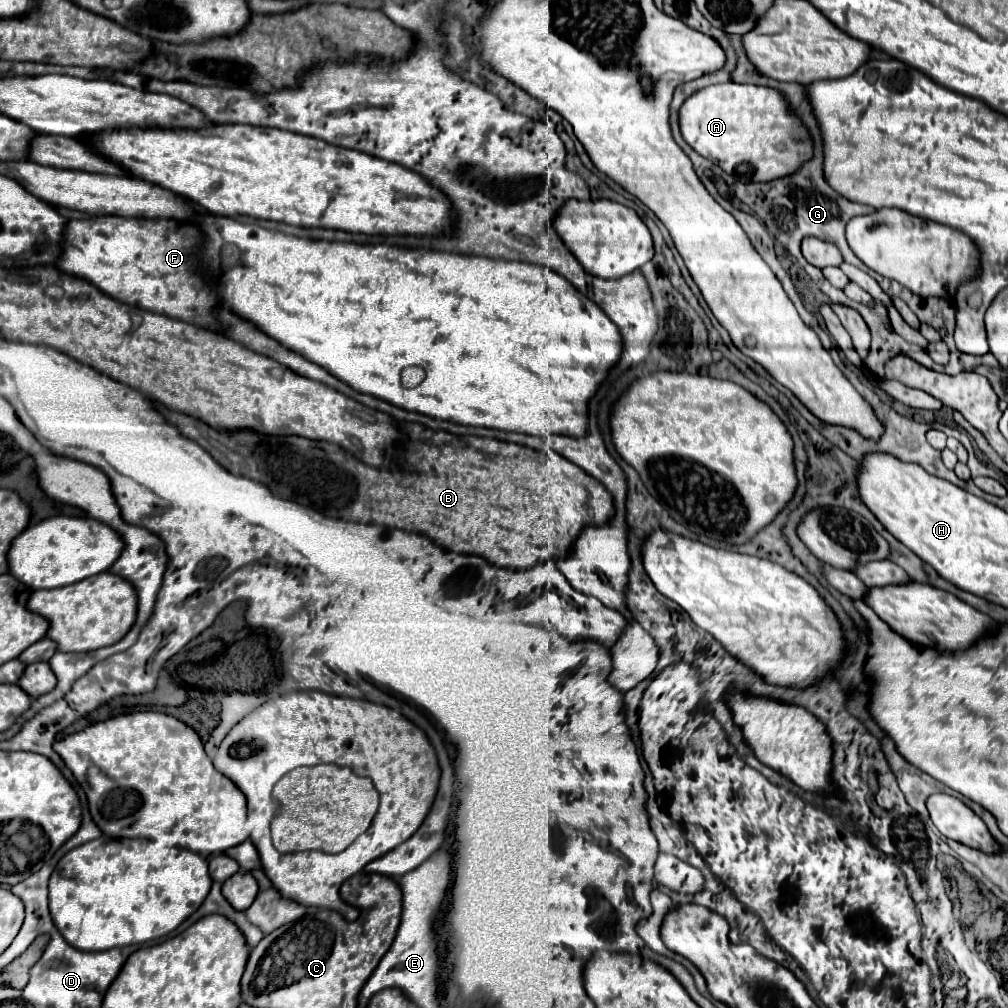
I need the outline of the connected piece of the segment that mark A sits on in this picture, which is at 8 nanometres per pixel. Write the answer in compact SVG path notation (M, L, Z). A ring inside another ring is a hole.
M728 82L698 90L680 108L680 130L684 140L700 156L716 162L726 174L732 174L740 182L770 182L784 178L798 172L804 162L812 160L812 150L800 150L798 142L800 134L806 132L806 126L796 114L792 114L792 108L784 94L766 86Z

